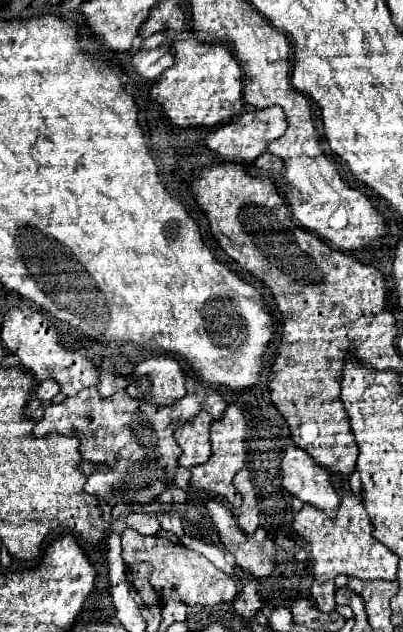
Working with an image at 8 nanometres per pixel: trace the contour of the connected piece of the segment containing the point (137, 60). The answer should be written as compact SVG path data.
M166 31L156 33L150 39L146 39L144 47L132 57L134 69L146 79L160 77L164 69L170 69L170 65L174 65L174 57L170 53L172 43L174 41L166 37Z

